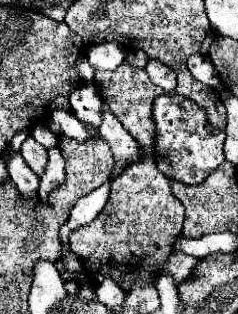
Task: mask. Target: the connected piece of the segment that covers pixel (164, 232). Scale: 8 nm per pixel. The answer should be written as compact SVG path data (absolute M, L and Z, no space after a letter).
M148 157L142 163L128 165L116 179L110 181L108 203L92 223L70 235L70 251L80 257L86 277L92 283L100 283L108 275L124 291L128 291L130 277L136 279L136 275L144 277L148 273L148 281L156 281L156 265L162 265L172 253L182 221L184 205L172 195L170 179L156 169L154 157Z

